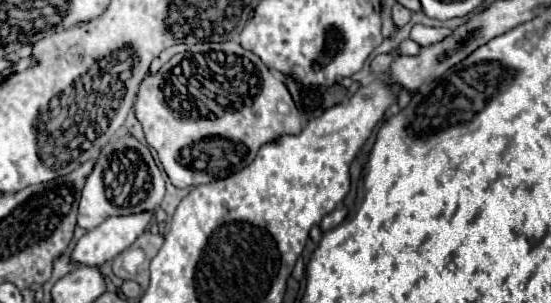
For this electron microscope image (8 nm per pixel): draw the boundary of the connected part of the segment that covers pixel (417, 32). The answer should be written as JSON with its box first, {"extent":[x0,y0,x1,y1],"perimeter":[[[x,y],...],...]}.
{"extent":[411,25,449,47],"perimeter":[[[415,25],[411,31],[411,39],[415,43],[419,43],[421,47],[429,45],[429,43],[437,43],[441,39],[445,39],[445,35],[449,35],[449,29],[441,29],[441,27],[427,27],[427,25]]]}

